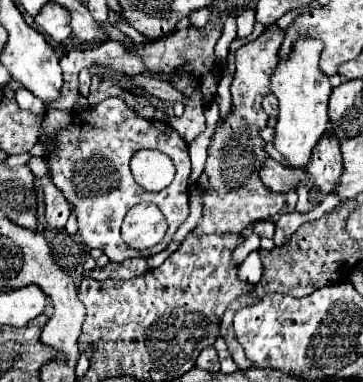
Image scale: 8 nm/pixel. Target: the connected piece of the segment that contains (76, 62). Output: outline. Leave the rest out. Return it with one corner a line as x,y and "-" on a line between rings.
208,21
200,29
196,29
196,27
178,29
170,37
158,39
158,41
152,41
152,43
136,43
134,41
134,49
128,49
122,41
112,41
110,39
110,41
106,41
98,47
92,47
92,49
76,49
76,51
64,53
60,57
60,67
62,67
62,75
64,75
60,97
56,101
46,103
46,107
48,109
72,111
72,107
76,105
76,101
80,97
80,93
78,93
78,73
82,69
90,69
92,65
108,67
114,73
126,73
126,75
148,71
152,75
168,77
170,85
174,89
178,89
184,97
188,97
184,115
170,117
168,125
190,143
196,135
200,135
206,129
204,107
208,103
212,103
214,97
216,97
216,87
218,87
218,81
220,81
220,63
214,57
214,47
216,47
220,35
222,35
222,25
218,21

